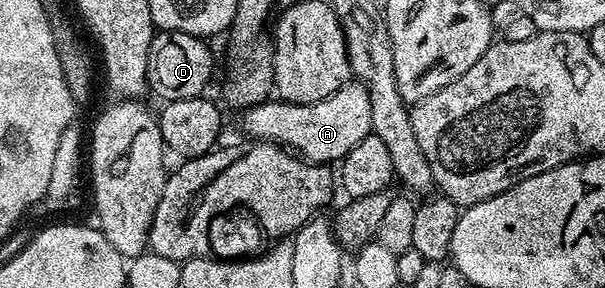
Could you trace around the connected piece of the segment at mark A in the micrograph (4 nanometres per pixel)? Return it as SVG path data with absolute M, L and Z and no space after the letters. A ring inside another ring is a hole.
M350 79L335 95L319 99L319 103L291 103L270 99L261 105L253 105L240 114L241 129L246 138L273 141L283 145L296 156L314 163L340 163L346 155L373 131L371 127L371 95L367 87L356 79Z

